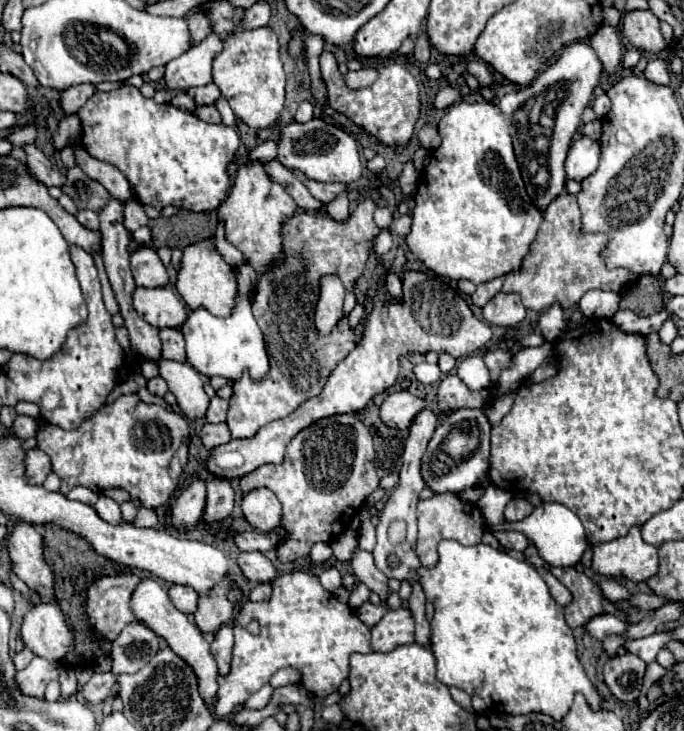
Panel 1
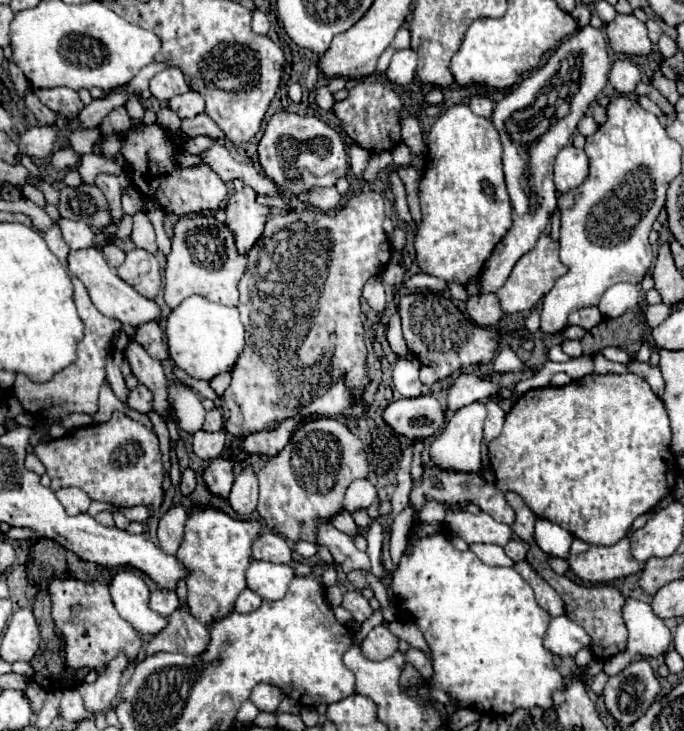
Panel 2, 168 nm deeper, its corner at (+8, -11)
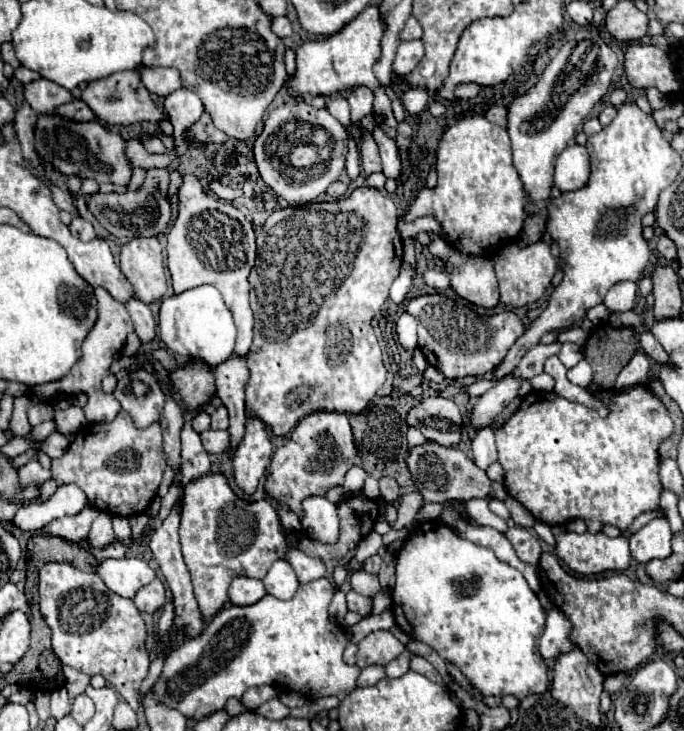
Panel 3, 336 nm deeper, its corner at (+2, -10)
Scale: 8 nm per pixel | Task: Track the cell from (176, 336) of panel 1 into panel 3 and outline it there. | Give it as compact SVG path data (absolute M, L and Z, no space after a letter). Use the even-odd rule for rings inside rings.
M132 299L130 303L126 303L126 309L134 321L134 329L140 337L142 343L150 343L154 341L156 337L156 321L152 317L152 311L146 303L138 301L138 299Z

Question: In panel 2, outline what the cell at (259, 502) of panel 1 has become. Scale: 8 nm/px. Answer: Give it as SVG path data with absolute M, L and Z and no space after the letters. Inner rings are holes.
M244 466L242 472L234 478L228 500L238 514L250 514L252 510L256 510L258 480L256 480L256 474L254 474L252 466Z

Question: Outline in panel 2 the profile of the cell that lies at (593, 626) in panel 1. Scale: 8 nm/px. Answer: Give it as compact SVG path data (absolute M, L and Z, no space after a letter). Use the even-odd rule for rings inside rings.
M568 616L552 618L544 634L544 648L548 648L552 654L560 658L574 656L578 650L586 648L588 644L590 644L590 638L584 632L584 628L568 620Z

